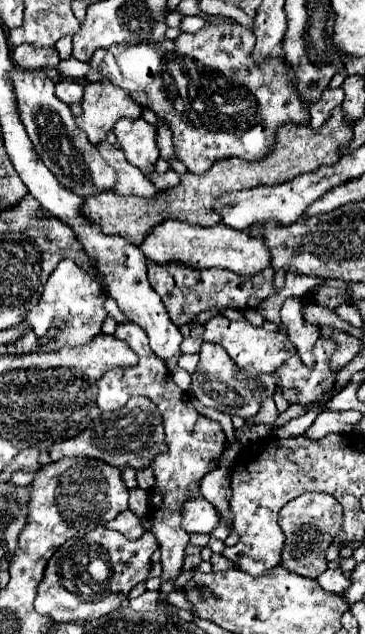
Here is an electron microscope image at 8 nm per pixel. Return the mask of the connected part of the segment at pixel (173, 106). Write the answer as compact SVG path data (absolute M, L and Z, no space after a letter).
M205 24L199 32L183 32L175 40L161 44L137 42L129 46L109 46L109 50L97 50L91 58L89 82L109 80L113 86L123 88L141 108L151 108L173 132L173 144L177 158L193 174L203 174L217 160L245 158L257 162L269 154L275 142L275 134L285 124L309 124L309 106L297 96L297 80L293 68L283 58L269 58L263 64L253 60L255 36L241 24L215 26Z

